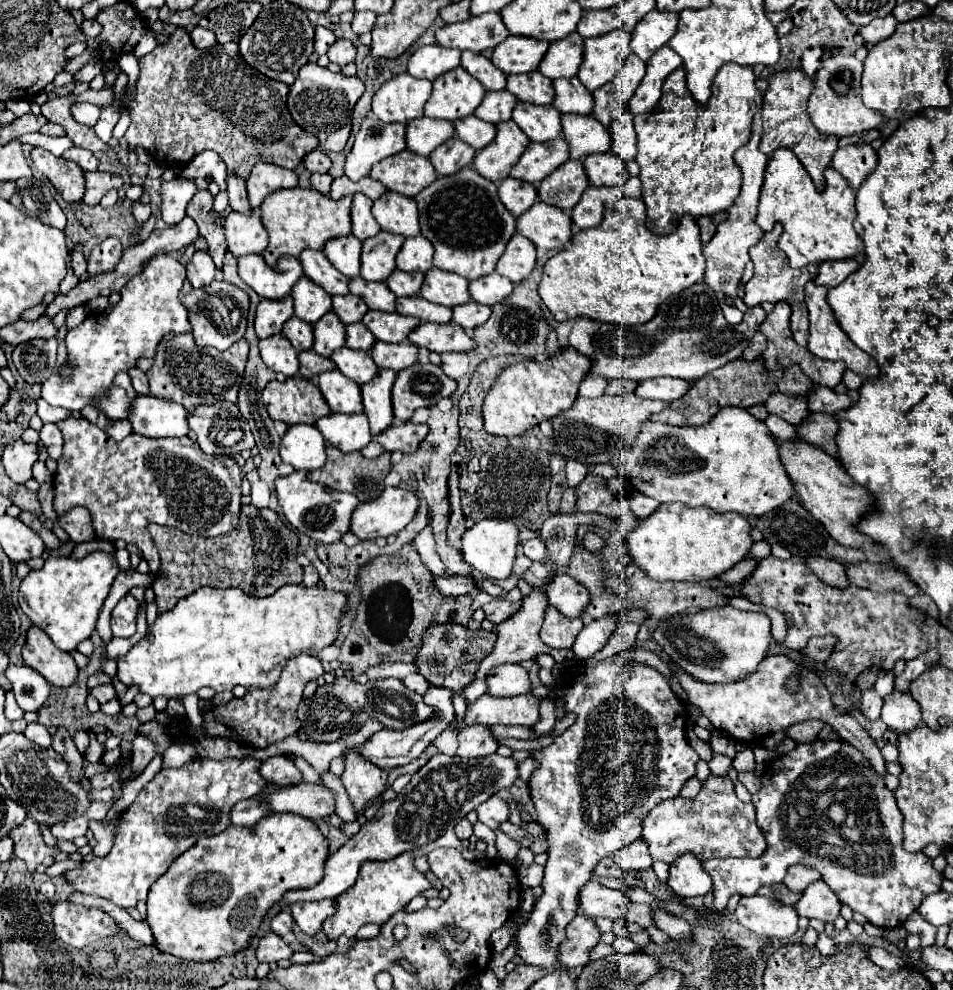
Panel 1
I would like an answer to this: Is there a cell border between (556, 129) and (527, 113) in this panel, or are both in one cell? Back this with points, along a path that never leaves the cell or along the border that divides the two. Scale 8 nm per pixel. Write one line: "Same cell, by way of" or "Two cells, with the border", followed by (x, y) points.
Same cell, by way of (539, 130)

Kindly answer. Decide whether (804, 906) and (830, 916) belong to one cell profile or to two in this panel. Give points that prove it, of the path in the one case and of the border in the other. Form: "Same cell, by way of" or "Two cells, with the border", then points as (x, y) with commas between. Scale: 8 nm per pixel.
Same cell, by way of (813, 899)

